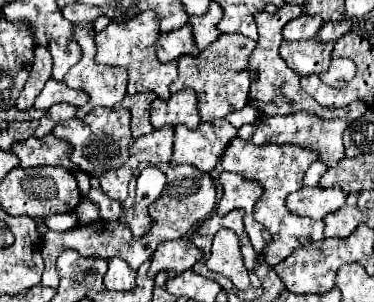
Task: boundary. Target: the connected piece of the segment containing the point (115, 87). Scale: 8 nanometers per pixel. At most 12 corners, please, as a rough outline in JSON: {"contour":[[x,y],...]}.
{"contour":[[94,23],[72,25],[82,59],[64,83],[90,95],[76,117],[114,107],[126,95],[128,73],[94,61]]}

